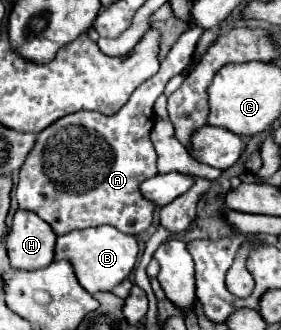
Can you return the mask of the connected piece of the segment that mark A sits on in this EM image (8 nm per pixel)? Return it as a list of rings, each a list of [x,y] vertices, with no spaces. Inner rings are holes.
[[[192,27],[182,33],[160,61],[160,71],[144,81],[118,113],[102,115],[96,111],[78,111],[38,133],[38,143],[18,175],[18,205],[42,217],[56,235],[94,225],[112,225],[128,235],[144,233],[152,225],[154,203],[144,199],[138,187],[158,173],[156,151],[150,141],[150,131],[156,121],[152,107],[166,83],[190,65],[196,41],[202,33],[202,27]]]

